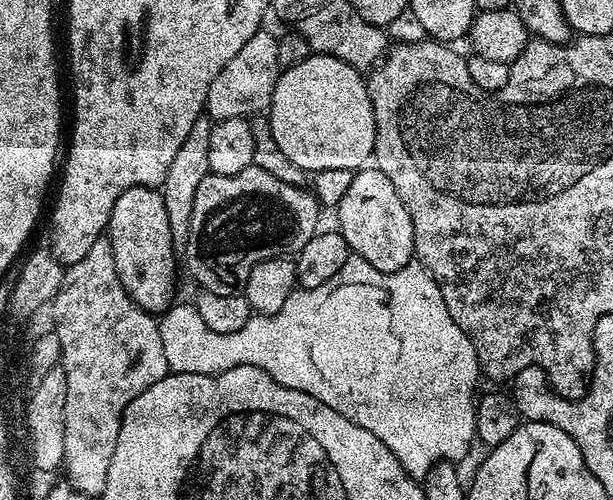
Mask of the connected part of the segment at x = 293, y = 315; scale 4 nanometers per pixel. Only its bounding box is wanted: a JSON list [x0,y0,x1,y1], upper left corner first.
[158,255,481,481]

